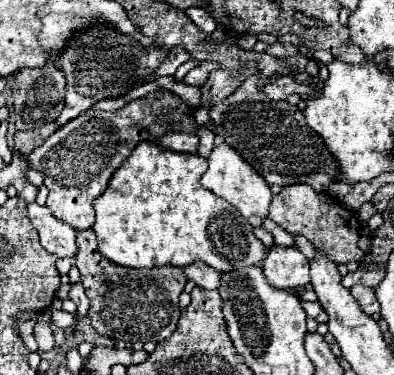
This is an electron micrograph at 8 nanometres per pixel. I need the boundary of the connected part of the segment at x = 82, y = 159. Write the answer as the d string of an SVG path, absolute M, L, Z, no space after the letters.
M165 91L157 97L147 95L129 101L123 109L113 113L89 109L37 147L29 155L29 163L33 169L45 173L45 185L49 187L47 207L53 211L55 219L69 223L77 231L85 231L91 229L95 221L93 199L107 189L113 171L121 167L137 143L147 137L161 137L173 131L193 133L193 127L195 119L191 109L177 95Z

